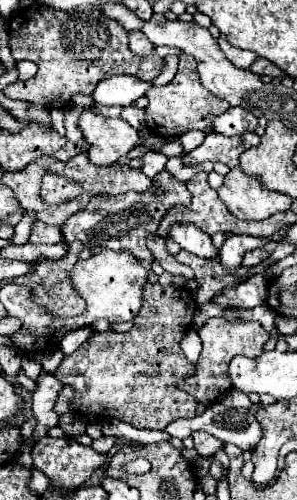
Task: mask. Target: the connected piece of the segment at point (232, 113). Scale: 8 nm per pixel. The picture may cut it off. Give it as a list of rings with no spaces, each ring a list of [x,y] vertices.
[[[229,107],[221,115],[211,115],[209,131],[235,137],[245,131],[255,131],[255,127],[257,127],[257,117],[253,113],[243,111],[243,107]]]

